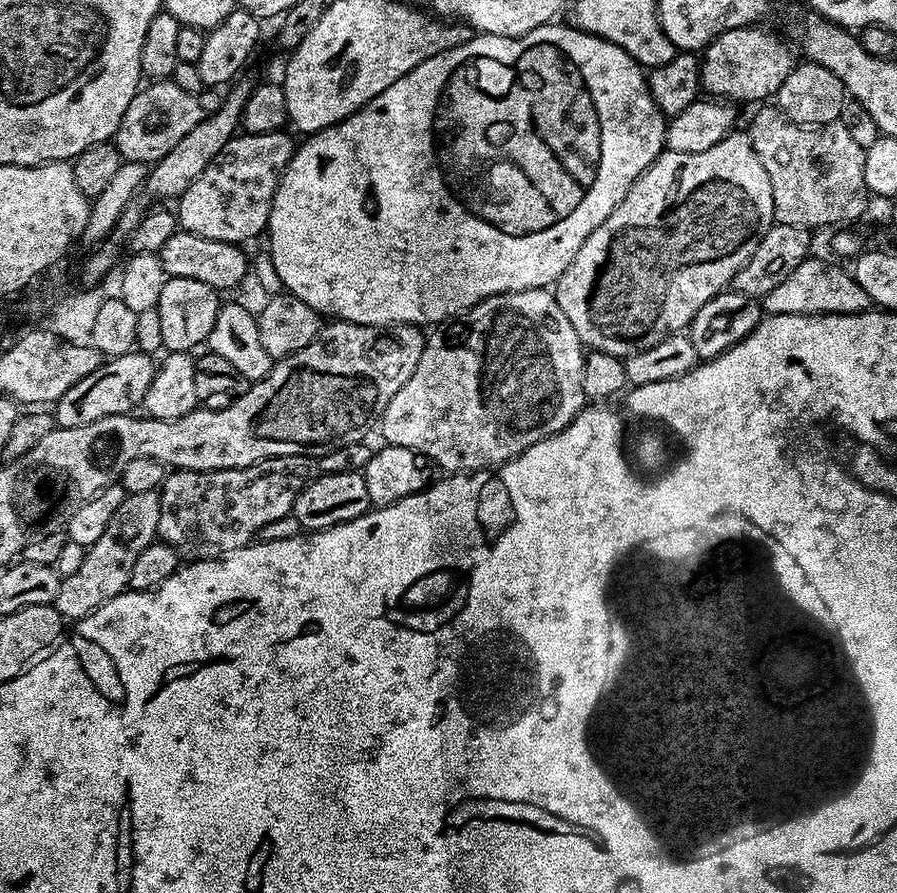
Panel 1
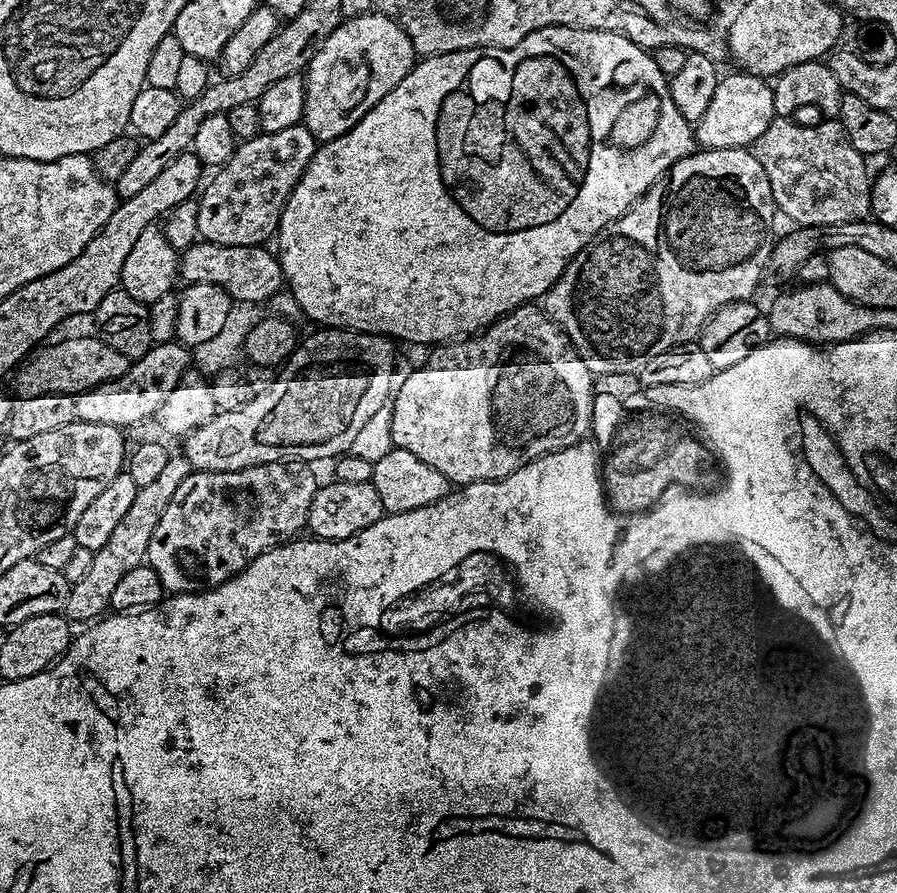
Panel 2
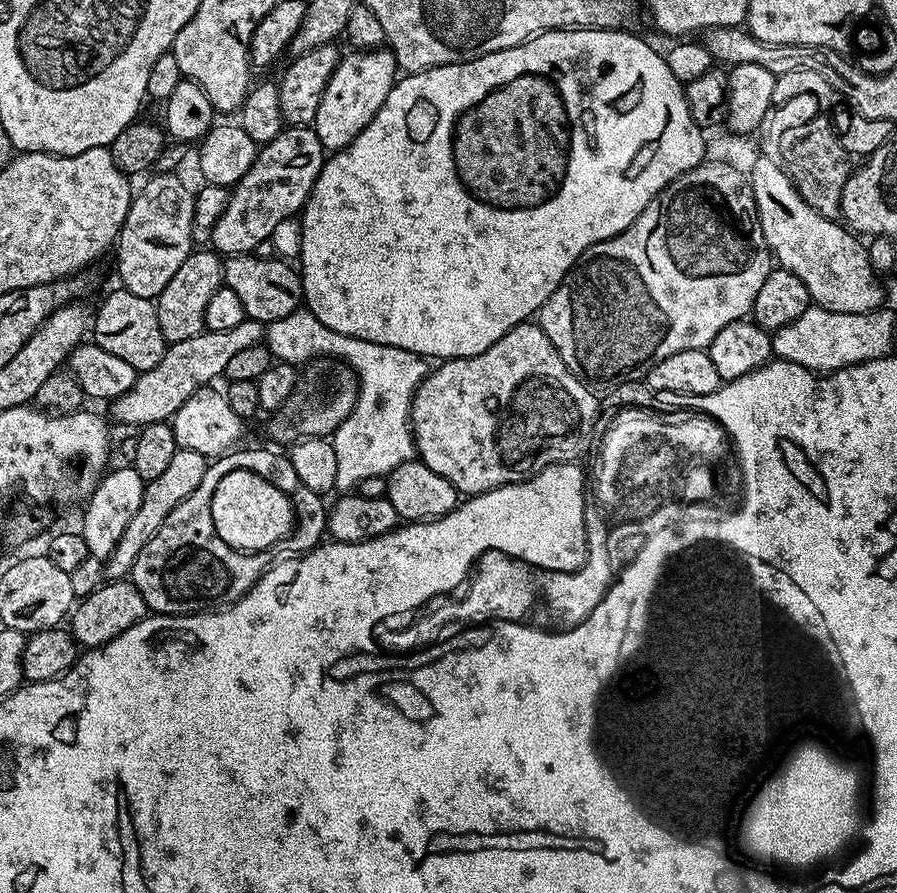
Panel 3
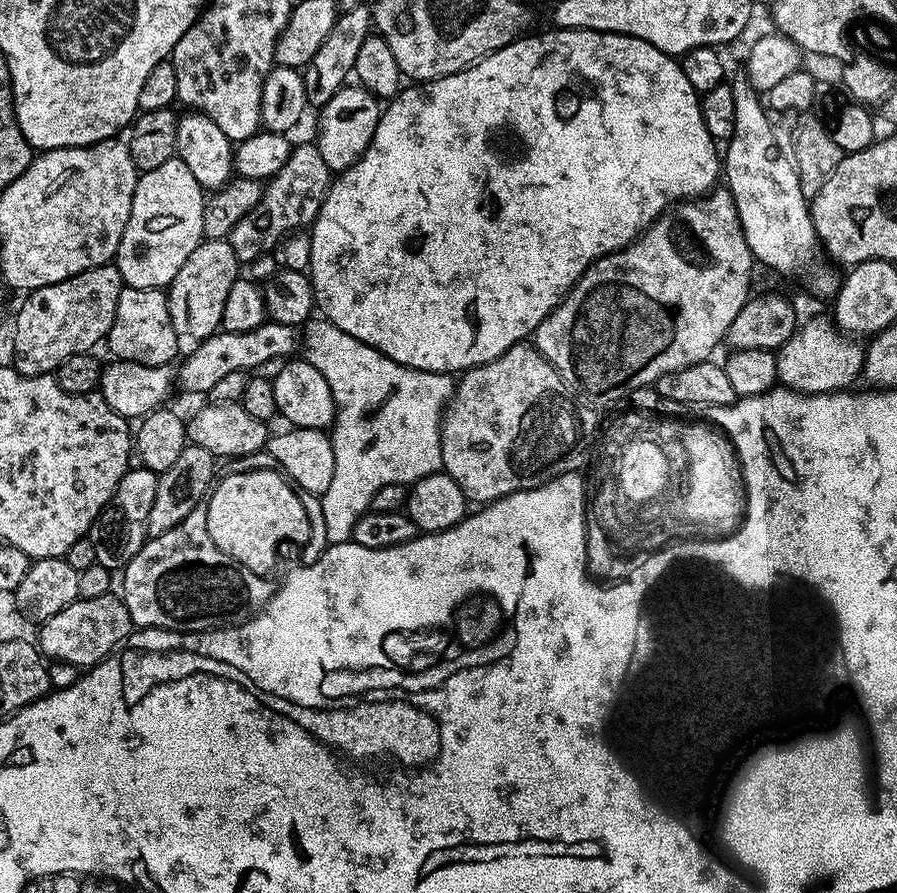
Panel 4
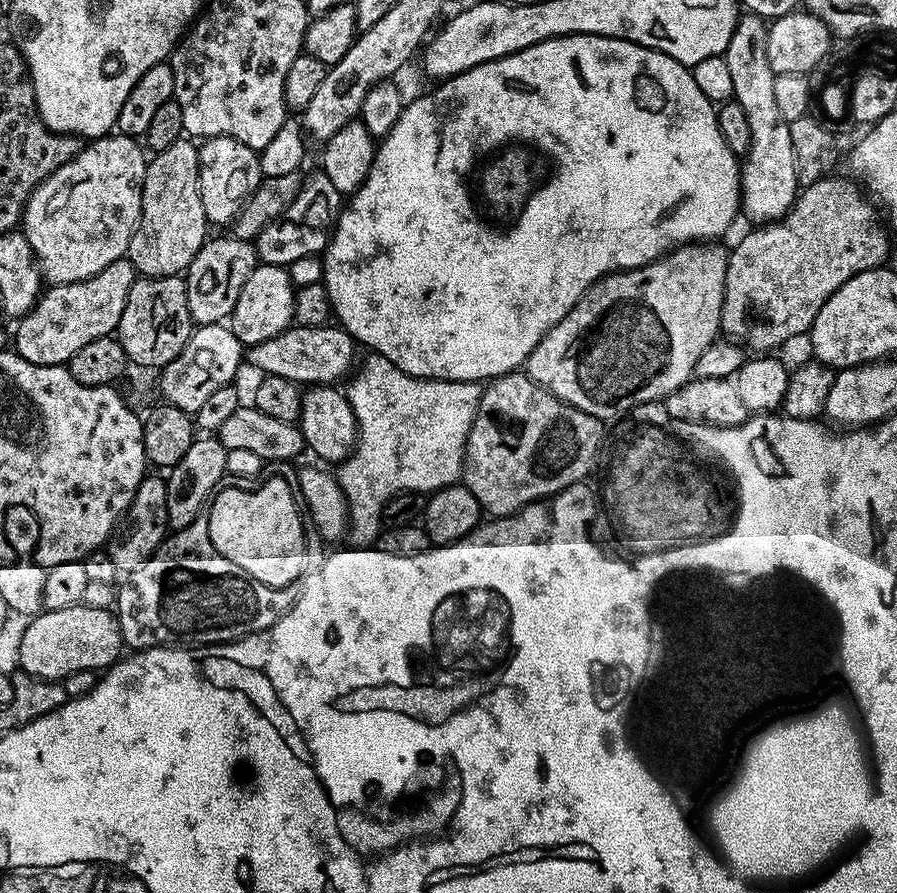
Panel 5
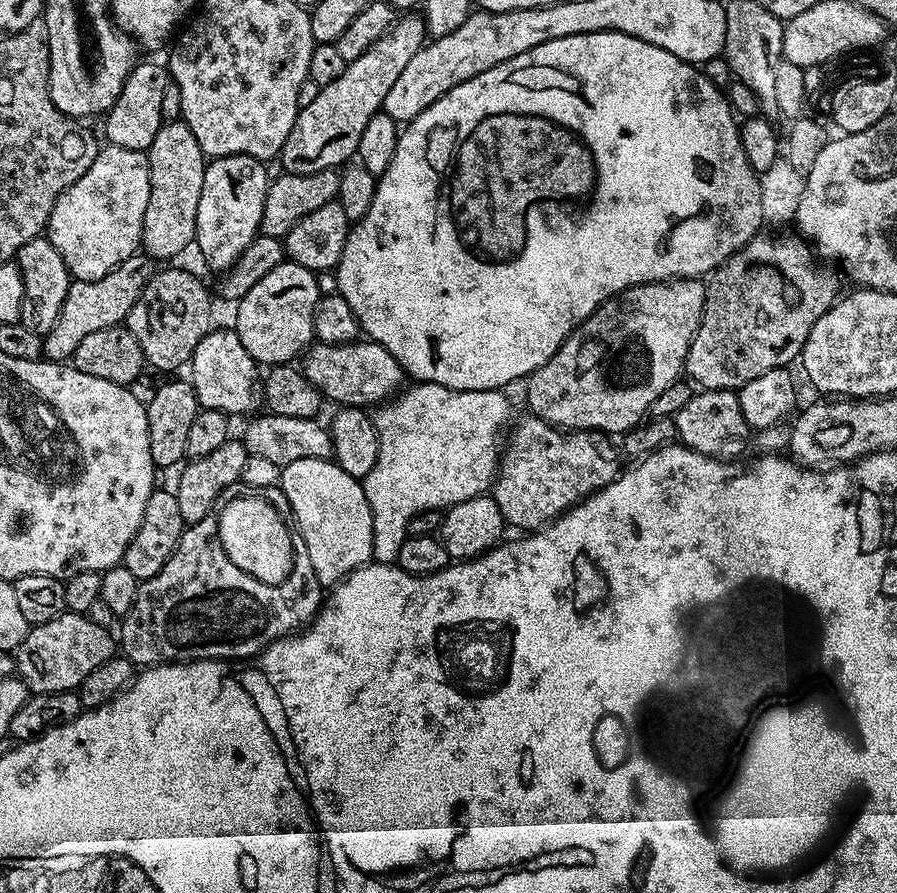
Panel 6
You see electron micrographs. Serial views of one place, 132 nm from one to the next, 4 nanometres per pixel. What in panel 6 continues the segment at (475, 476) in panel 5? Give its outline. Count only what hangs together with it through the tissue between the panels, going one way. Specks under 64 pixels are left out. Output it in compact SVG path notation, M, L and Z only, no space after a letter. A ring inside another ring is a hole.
M525 416L516 429L511 429L503 445L490 495L498 502L505 525L513 524L531 534L548 527L598 489L617 483L622 471L622 452L603 432L561 430L537 416Z

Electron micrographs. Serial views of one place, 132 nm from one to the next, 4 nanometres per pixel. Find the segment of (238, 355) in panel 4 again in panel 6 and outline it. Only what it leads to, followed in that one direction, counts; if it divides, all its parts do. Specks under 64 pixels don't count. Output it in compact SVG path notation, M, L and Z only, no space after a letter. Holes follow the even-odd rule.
M361 338L350 344L313 343L303 353L303 360L302 370L306 374L306 378L310 378L310 382L314 382L314 386L318 386L318 390L324 393L325 401L332 403L333 400L336 406L362 409L367 409L369 407L368 404L379 406L397 395L405 383L403 380L406 380L406 373L400 367L400 363L394 358L394 354L390 354L390 350L386 350L380 344L372 343L367 338Z

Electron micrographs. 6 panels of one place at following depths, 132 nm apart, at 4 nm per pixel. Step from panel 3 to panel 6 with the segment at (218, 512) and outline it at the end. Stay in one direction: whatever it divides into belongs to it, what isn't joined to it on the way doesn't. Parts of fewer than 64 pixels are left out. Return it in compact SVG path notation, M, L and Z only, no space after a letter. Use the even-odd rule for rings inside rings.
M248 494L246 498L232 499L218 514L218 538L230 560L234 562L244 572L251 577L258 578L260 582L266 582L267 585L280 585L288 580L289 574L293 568L294 548L291 529L287 528L287 521L280 517L273 505L265 499L256 498L254 494Z

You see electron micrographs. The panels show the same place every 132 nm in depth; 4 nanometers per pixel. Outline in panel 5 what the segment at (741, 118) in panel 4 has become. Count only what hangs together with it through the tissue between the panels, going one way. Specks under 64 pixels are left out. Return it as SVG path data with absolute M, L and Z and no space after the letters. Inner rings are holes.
M751 14L741 15L734 26L734 34L730 34L730 46L724 51L724 61L730 70L734 85L732 99L742 106L746 119L750 121L750 150L742 158L740 166L740 203L743 215L749 216L753 225L770 224L773 220L781 220L792 208L798 195L796 171L794 170L794 146L790 146L790 124L778 110L778 101L774 99L774 78L776 73L770 70L770 60L766 58L766 38L768 24L765 17Z

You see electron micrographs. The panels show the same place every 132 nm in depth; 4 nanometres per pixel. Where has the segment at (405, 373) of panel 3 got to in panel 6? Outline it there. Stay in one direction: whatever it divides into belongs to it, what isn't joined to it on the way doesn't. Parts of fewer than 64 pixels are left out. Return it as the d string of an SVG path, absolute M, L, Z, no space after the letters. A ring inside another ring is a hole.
M423 382L411 386L413 388L405 387L391 400L379 405L372 416L378 434L378 458L374 470L364 476L362 483L374 522L372 560L378 564L396 564L398 550L402 550L402 542L410 535L411 520L420 512L447 510L453 504L466 502L466 498L483 496L491 489L500 466L508 419L512 416L511 402L503 396L503 391L494 388L454 390Z

